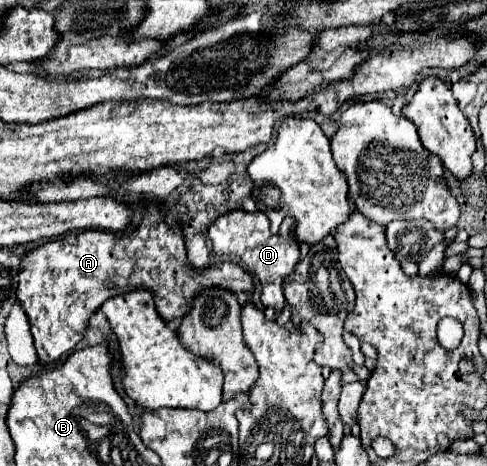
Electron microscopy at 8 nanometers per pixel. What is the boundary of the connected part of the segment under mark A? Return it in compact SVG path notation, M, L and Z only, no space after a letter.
M162 203L146 205L148 209L140 225L122 237L108 231L82 231L44 243L22 259L16 295L30 319L38 357L56 357L56 361L82 341L82 331L92 313L114 295L110 277L140 277L140 287L152 291L156 309L164 321L182 319L192 299L206 287L222 285L232 293L254 291L252 275L234 261L204 269L192 267L186 257L182 223L168 225Z

